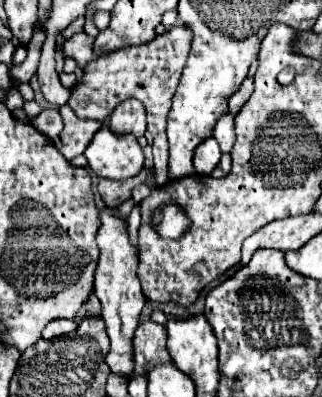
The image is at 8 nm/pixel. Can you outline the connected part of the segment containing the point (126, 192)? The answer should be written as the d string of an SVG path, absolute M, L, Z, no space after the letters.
M142 170L140 176L128 178L128 180L124 180L124 182L116 182L116 180L106 180L106 178L102 178L102 180L98 182L98 192L100 192L100 196L102 196L106 208L116 208L116 206L120 206L124 200L128 200L130 194L132 194L132 188L134 188L136 184L140 184L140 182L146 180L146 172L148 172L148 170Z

